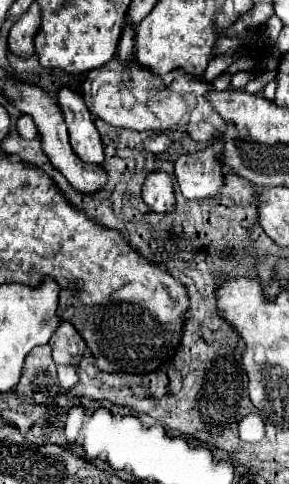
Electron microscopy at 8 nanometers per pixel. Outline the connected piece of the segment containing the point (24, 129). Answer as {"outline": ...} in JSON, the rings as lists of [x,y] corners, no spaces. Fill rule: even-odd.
{"outline":[[[22,114],[22,116],[20,116],[20,120],[16,122],[16,130],[18,130],[18,134],[20,134],[22,138],[26,138],[26,140],[32,140],[32,138],[38,136],[38,130],[36,130],[36,126],[34,126],[34,120],[32,120],[28,114]]]}

